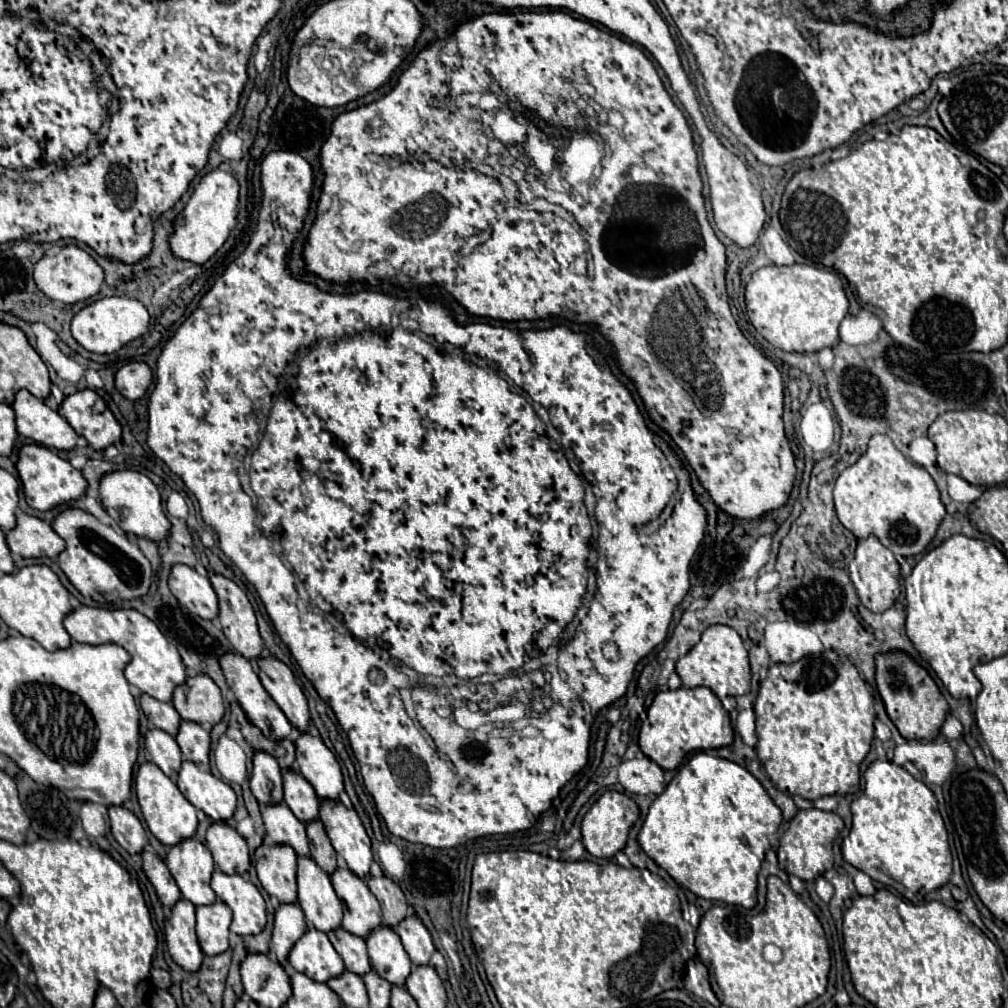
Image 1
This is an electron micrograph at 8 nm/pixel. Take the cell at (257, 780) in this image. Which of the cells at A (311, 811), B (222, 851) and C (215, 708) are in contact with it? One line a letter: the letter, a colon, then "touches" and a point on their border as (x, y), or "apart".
A: touches (282, 785)
B: apart
C: apart

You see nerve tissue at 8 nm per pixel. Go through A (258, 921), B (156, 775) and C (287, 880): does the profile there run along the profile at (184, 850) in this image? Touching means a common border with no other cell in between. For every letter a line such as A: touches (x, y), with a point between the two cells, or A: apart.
A: touches (211, 886)
B: touches (180, 841)
C: apart

